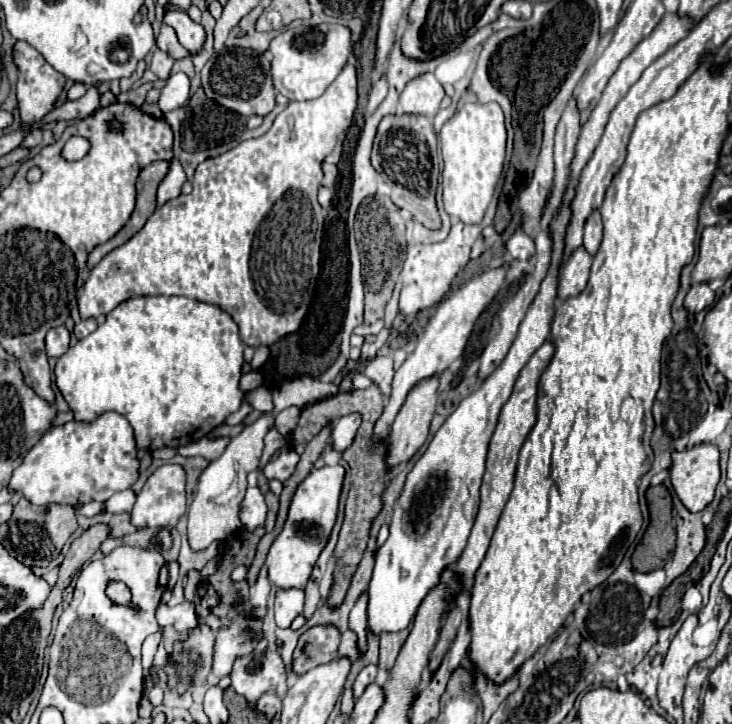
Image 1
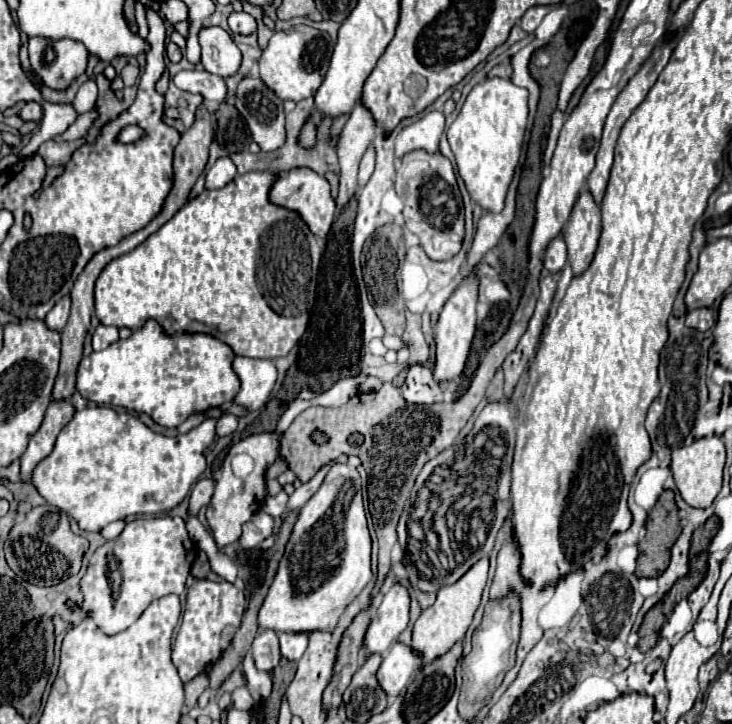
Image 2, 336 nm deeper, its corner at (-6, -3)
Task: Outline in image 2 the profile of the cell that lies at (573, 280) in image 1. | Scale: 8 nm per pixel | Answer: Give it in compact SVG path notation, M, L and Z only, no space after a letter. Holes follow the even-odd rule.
M586 190L578 196L570 220L564 228L564 240L568 246L568 264L572 266L572 272L576 276L584 272L584 268L588 268L588 264L592 262L600 232L602 232L600 206Z

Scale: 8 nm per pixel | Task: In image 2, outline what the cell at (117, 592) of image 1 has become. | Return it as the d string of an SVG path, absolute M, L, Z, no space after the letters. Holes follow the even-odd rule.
M160 516L132 520L118 538L104 542L92 554L88 570L80 580L82 602L74 604L66 600L66 606L80 608L104 634L118 634L136 622L152 600L166 594L182 594L194 558L196 548L188 538L182 518Z

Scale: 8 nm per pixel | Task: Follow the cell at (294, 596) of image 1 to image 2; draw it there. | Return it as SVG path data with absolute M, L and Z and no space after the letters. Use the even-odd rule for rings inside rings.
M304 632L300 636L278 634L278 640L280 640L282 658L286 658L286 660L300 660L308 646L308 634L304 634Z

